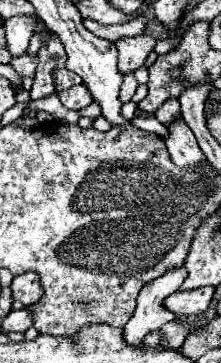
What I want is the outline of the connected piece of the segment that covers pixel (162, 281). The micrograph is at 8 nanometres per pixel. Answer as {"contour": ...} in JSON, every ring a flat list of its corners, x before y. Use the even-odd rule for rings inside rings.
{"contour":[[180,266,152,280,152,284,144,284,140,296,136,298,136,312,124,326,124,338,128,344,140,344,148,332,158,330,170,322,170,312,162,306,162,302,168,294,180,288,180,284,186,280,186,274,188,272,184,272,184,266]]}

